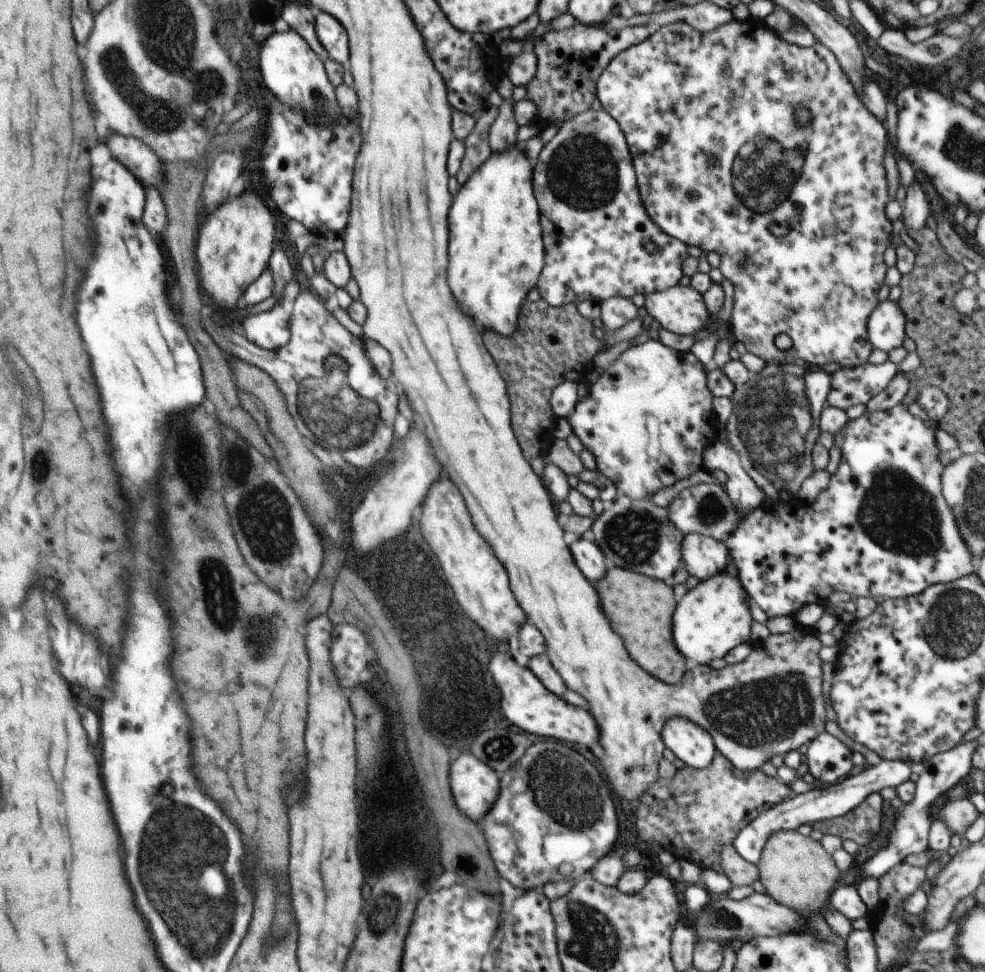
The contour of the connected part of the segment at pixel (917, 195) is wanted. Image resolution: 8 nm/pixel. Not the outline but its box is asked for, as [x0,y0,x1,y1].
[901,180,932,230]

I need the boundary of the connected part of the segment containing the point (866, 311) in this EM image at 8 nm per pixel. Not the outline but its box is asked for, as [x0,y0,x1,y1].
[596,17,892,368]

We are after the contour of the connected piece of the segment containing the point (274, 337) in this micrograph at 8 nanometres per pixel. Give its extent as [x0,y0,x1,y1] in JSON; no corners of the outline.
[242,304,290,350]

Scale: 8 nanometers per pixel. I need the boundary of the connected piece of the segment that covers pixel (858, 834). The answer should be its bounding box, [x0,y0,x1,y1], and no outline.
[814,793,883,846]

